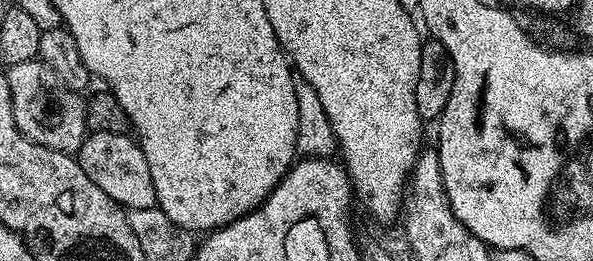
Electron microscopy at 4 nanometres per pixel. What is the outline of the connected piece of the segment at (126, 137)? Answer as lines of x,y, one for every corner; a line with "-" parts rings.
90,132
82,149
76,153
78,165
112,198
127,210
144,210
153,208
158,203
156,190
152,186
152,174
148,174
148,162
137,139
130,134
108,134
107,132

